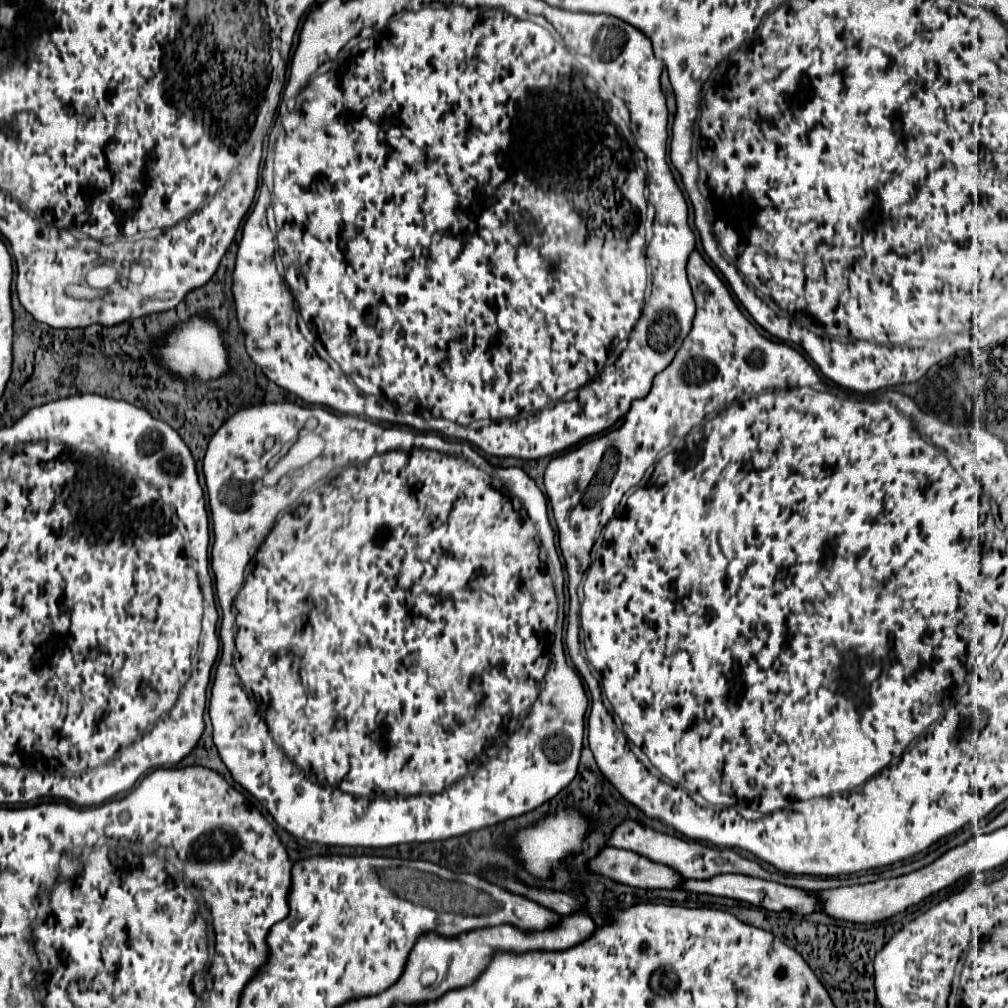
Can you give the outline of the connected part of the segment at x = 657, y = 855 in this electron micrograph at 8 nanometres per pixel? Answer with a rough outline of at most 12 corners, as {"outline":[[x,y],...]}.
{"outline":[[620,822],[608,846],[638,852],[684,878],[746,874],[788,884],[790,874],[754,874],[734,850],[708,848],[670,834]]}

